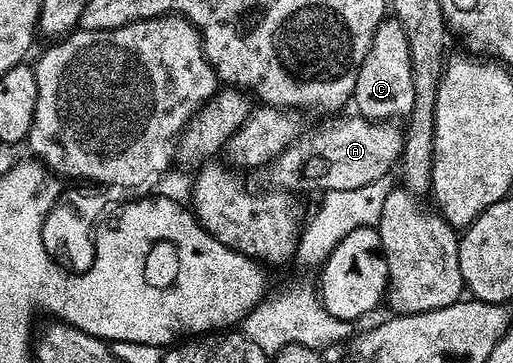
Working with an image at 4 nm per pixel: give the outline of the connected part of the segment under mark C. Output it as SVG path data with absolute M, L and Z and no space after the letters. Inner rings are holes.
M386 17L377 28L377 36L373 39L371 49L359 69L359 77L355 81L355 89L351 100L356 114L374 121L393 121L400 117L408 117L415 105L415 85L411 81L411 53L407 45L407 33L403 33L403 25L392 17Z

